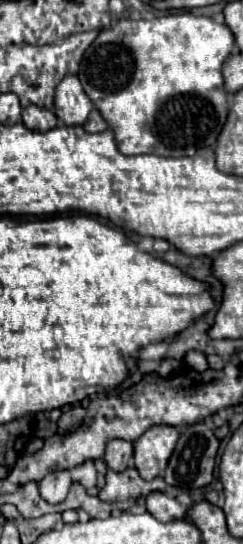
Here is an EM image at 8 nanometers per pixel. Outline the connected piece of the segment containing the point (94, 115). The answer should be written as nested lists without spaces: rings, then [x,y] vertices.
[[[93,110],[93,112],[89,114],[89,118],[87,118],[87,122],[83,124],[83,128],[85,128],[87,132],[91,132],[91,134],[97,134],[97,132],[107,130],[107,122],[101,118],[101,114],[99,114],[97,110]]]

